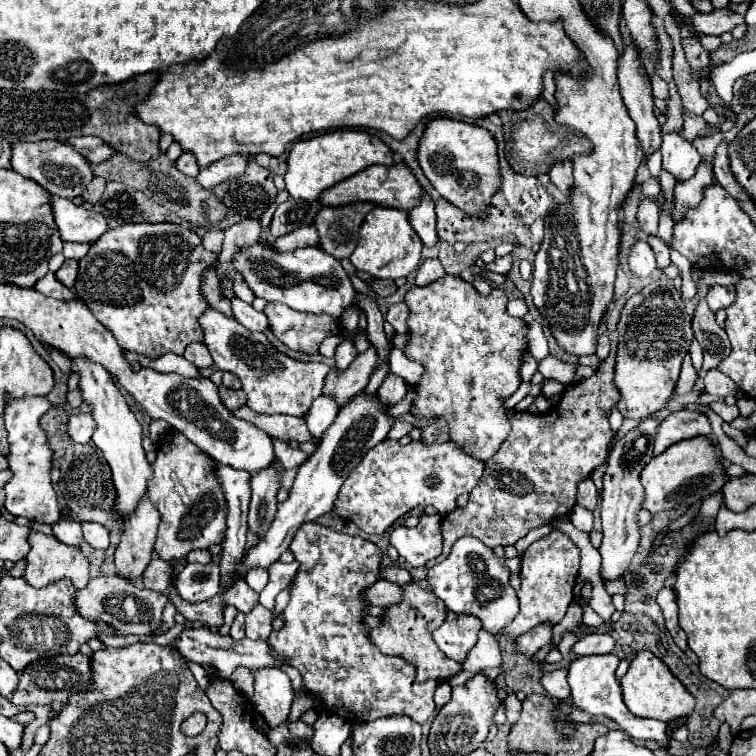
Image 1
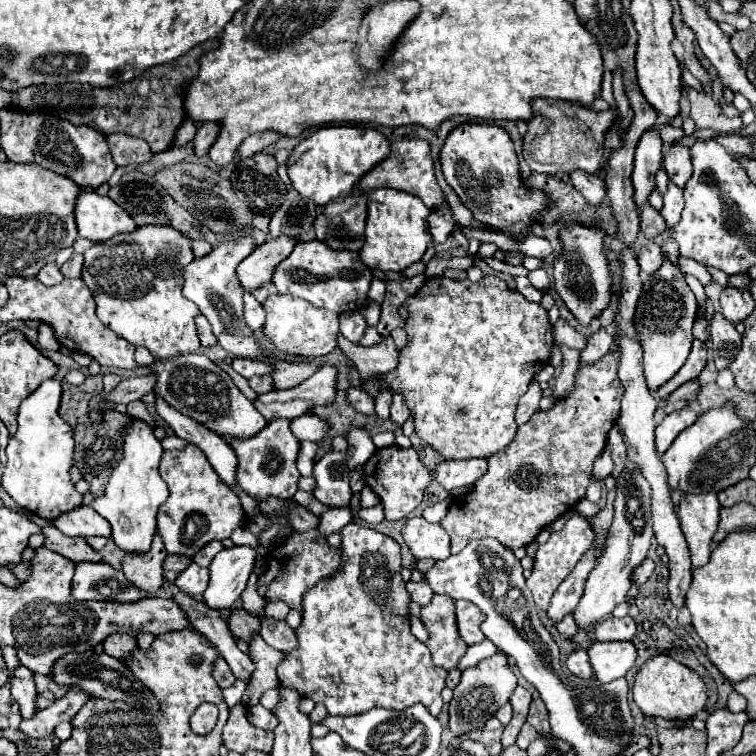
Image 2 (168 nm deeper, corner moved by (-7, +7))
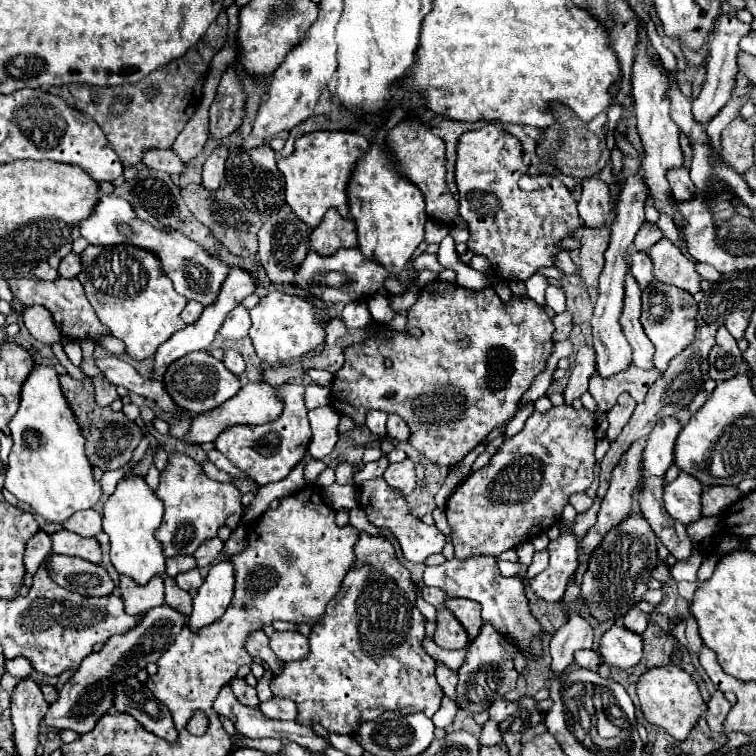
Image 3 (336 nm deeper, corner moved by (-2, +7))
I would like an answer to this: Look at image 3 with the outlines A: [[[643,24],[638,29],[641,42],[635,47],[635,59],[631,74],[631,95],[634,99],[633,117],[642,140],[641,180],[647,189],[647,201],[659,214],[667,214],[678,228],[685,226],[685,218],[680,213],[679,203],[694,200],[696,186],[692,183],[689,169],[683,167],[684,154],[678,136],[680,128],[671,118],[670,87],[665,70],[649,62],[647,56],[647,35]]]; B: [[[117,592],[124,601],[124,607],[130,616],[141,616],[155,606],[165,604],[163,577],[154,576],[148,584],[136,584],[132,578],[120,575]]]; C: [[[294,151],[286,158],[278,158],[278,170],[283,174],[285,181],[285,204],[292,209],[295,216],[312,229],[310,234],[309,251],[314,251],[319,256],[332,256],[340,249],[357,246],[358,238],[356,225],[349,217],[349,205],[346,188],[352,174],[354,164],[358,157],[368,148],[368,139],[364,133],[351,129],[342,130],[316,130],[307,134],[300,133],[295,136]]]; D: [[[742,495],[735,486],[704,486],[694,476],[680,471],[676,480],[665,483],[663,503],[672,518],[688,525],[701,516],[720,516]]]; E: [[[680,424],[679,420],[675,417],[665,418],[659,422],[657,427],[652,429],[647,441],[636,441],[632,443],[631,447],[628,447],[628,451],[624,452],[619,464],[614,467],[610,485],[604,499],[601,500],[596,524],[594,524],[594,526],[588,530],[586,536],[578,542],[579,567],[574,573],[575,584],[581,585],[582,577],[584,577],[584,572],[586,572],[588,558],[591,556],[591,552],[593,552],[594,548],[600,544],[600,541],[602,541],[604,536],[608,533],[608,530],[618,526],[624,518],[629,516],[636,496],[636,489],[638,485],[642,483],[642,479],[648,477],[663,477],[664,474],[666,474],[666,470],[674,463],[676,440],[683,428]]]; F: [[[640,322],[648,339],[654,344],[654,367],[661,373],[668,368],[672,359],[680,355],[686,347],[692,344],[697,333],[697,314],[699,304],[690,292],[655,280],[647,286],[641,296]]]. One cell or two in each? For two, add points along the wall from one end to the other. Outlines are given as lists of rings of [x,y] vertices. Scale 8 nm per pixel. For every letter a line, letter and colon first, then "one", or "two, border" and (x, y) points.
A: two, border (682, 167), (675, 167), (666, 174), (670, 193), (678, 203)
B: one
C: two, border (348, 217), (342, 216), (334, 208), (331, 208), (323, 215), (321, 222), (312, 229)
D: two, border (705, 486), (700, 497), (700, 513), (702, 515)
E: two, border (644, 442), (640, 471), (642, 478)
F: one

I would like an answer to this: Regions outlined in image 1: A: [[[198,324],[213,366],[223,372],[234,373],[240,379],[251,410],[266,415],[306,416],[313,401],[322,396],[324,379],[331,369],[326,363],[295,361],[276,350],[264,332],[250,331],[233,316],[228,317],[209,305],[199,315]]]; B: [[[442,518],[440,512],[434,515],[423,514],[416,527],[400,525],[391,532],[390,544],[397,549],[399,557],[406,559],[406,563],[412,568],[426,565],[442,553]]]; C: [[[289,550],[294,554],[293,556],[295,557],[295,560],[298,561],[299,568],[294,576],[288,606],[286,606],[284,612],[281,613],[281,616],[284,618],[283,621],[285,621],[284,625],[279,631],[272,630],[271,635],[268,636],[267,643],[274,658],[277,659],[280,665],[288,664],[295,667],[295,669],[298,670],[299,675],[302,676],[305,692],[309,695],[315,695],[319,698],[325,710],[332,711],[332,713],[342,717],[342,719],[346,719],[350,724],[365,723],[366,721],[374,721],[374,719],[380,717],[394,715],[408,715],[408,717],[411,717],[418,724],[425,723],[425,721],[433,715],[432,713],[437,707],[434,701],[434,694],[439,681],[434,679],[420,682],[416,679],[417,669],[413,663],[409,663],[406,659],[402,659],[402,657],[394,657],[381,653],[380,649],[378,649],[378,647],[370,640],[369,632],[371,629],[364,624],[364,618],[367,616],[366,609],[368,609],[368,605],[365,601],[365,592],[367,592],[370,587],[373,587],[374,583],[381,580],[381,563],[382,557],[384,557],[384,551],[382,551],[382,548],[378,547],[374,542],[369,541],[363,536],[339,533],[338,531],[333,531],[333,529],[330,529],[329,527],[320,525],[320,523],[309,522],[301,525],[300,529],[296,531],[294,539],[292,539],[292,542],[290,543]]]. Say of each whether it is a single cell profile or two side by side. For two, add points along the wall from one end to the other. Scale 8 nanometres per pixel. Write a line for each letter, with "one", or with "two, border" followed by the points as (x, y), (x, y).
A: one
B: one
C: one

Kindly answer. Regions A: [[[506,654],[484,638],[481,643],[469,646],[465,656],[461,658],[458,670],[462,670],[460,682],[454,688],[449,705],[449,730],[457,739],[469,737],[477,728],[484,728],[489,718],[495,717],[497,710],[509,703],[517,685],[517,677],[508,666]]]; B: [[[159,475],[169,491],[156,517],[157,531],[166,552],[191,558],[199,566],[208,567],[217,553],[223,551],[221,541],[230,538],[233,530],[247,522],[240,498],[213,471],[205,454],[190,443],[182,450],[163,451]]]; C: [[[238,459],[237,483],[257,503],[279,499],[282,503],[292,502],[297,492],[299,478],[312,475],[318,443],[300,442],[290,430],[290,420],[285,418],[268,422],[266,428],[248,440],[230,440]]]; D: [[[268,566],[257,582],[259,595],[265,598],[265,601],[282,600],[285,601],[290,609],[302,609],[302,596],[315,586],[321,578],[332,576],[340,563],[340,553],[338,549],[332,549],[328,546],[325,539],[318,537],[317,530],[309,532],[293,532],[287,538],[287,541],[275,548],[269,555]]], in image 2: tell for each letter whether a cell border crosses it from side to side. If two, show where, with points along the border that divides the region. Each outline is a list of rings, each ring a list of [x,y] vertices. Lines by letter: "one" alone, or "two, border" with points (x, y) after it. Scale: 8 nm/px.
A: two, border (500, 653), (497, 652), (462, 671)
B: two, border (220, 541), (209, 541), (192, 559)
C: two, border (300, 442), (295, 465), (302, 476)
D: one

